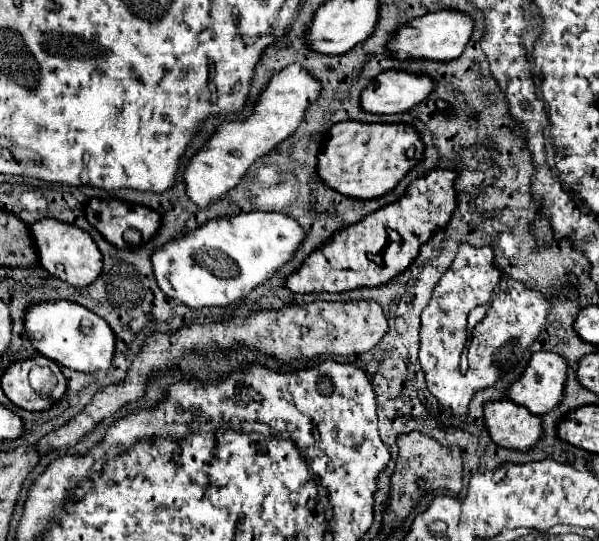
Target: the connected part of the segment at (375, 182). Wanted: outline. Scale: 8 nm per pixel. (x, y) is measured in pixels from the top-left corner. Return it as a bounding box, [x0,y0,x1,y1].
[319,121,423,199]

